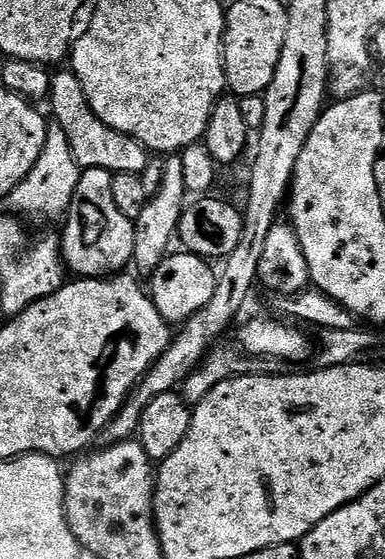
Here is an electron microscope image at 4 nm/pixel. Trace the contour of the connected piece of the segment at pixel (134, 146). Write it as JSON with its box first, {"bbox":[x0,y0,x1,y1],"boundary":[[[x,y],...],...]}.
{"bbox":[49,68,149,174],"boundary":[[[64,68],[60,74],[56,73],[51,79],[51,93],[49,103],[51,110],[55,113],[54,121],[69,136],[69,148],[73,148],[73,156],[79,161],[83,168],[101,168],[107,170],[110,174],[120,174],[126,170],[136,172],[146,171],[147,157],[149,151],[147,147],[142,146],[137,140],[109,128],[93,112],[89,100],[85,96],[85,88],[81,80],[77,80],[74,70]]]}

